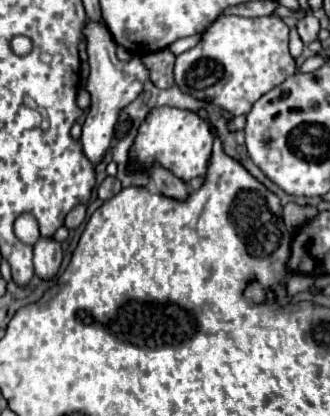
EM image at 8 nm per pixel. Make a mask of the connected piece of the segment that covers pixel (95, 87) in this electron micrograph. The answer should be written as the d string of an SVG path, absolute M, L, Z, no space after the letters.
M86 23L84 35L88 41L86 49L88 49L88 63L90 63L90 77L86 83L86 91L90 93L92 103L84 121L80 141L82 141L82 151L88 157L88 161L92 165L98 165L102 163L104 155L110 151L122 109L128 107L142 93L142 85L148 79L148 71L138 57L132 57L130 61L120 61L114 53L114 43L110 41L110 33L102 25Z

